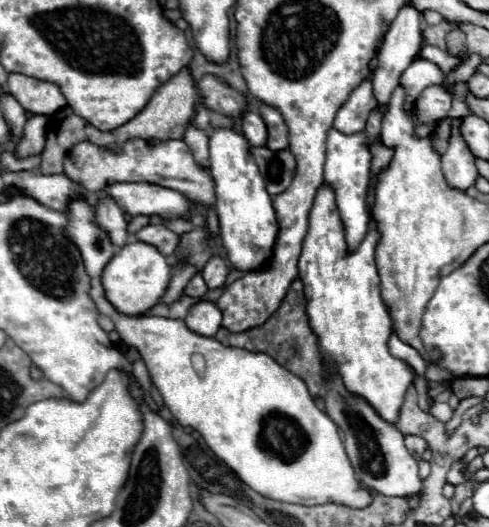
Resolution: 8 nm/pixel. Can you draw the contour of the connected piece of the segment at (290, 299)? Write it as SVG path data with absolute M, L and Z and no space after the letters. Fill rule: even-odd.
M295 279L281 301L279 309L259 327L247 329L247 333L231 333L225 327L221 327L215 335L215 339L223 345L229 347L243 347L247 351L261 351L271 355L281 367L289 369L291 373L299 375L313 397L323 397L325 393L325 379L323 379L323 365L321 365L321 353L317 347L317 339L307 323L307 313L305 313L305 295L303 295L303 283ZM255 339L255 341L253 341ZM261 339L261 341L259 341Z

